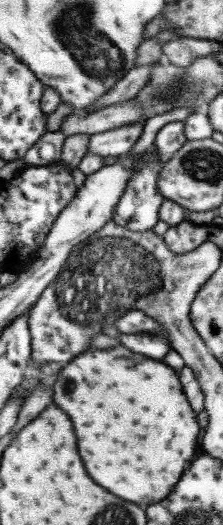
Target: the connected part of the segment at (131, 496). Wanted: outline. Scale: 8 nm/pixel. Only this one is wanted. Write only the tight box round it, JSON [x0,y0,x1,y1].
[54,344,201,503]

